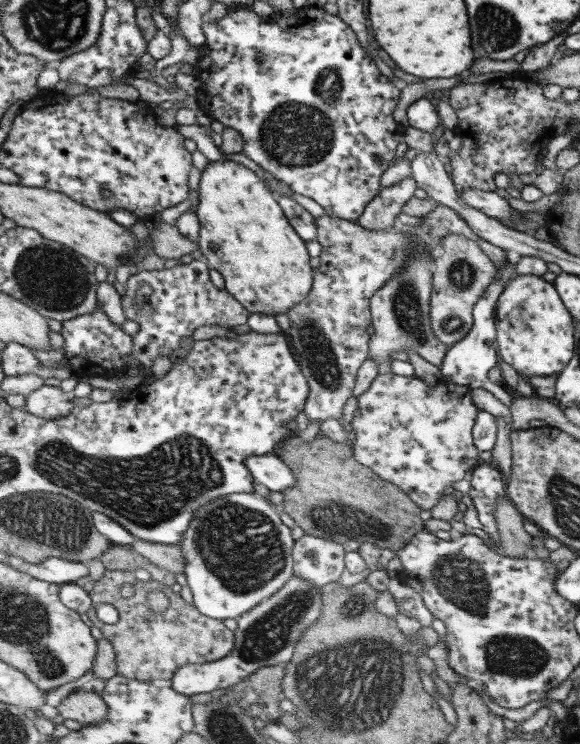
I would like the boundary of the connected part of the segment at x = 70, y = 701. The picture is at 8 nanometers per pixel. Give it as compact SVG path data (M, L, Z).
M78 688L66 695L57 706L58 713L80 724L97 724L107 719L107 701L99 693Z

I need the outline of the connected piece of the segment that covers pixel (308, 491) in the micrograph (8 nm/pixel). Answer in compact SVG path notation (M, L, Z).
M295 434L279 444L274 454L281 457L297 477L295 487L283 492L283 503L285 513L295 521L305 535L312 534L341 544L349 540L371 542L381 548L399 552L425 528L425 522L421 520L422 509L418 504L396 484L382 479L375 471L359 463L355 459L354 447L345 442L336 442L321 435L307 442L300 434Z

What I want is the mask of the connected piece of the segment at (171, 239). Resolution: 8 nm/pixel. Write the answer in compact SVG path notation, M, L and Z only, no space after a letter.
M160 223L151 239L153 239L154 253L165 259L179 259L195 250L201 251L200 245L183 235L176 224Z

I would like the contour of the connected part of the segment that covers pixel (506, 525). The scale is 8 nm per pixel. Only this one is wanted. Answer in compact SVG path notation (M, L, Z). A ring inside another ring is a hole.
M508 496L500 499L496 518L500 536L502 537L501 549L503 554L517 559L528 559L534 556L533 536L525 530L525 516L517 506L509 500Z

